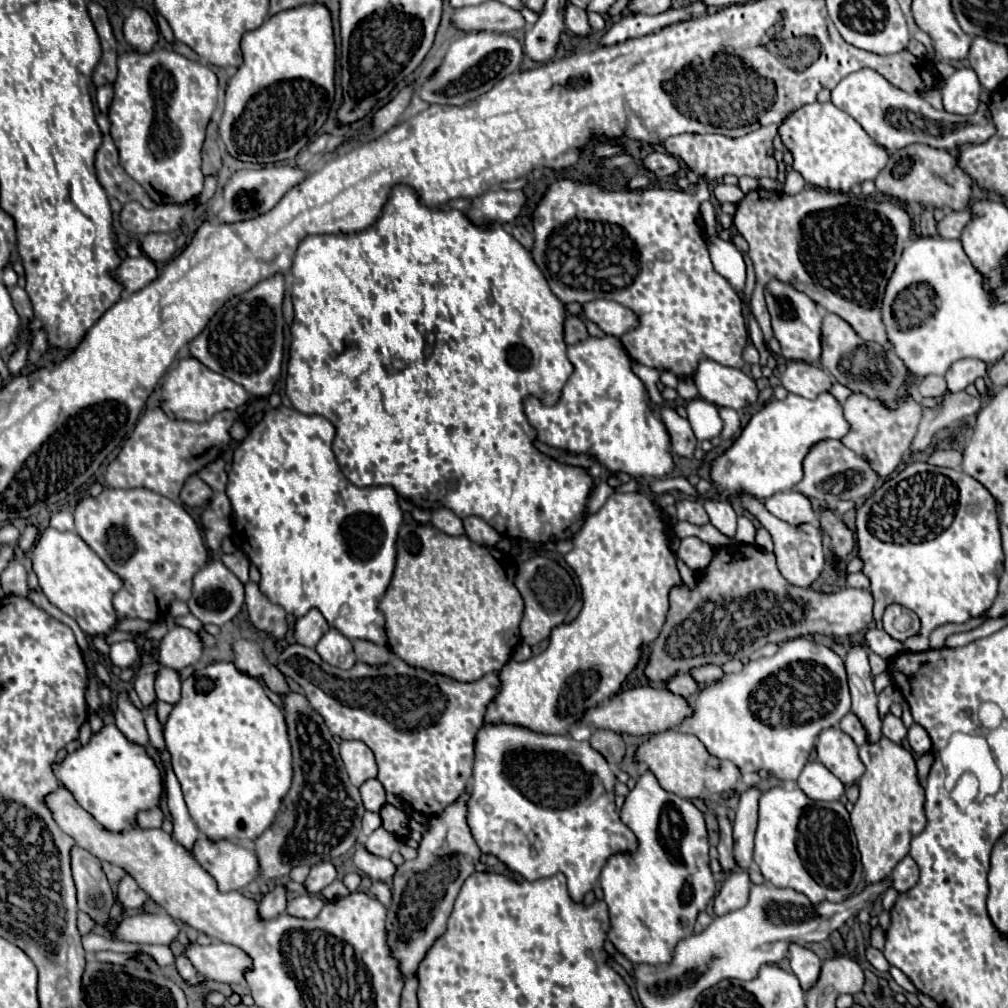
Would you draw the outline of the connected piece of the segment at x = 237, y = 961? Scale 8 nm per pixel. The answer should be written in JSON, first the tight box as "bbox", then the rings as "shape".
{"bbox":[183,944,251,982],"shape":[[[185,944],[183,954],[191,960],[197,972],[215,982],[243,982],[243,972],[251,968],[251,958],[231,944]]]}

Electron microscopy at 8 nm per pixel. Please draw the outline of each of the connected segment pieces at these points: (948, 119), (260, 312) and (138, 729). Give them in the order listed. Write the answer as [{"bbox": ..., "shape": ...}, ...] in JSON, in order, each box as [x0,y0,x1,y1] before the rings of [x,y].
[{"bbox":[831,68,995,150],"shape":[[[863,68],[845,76],[831,90],[831,102],[849,116],[853,116],[863,126],[863,130],[885,150],[899,150],[913,142],[951,150],[963,144],[983,144],[995,134],[995,124],[991,120],[991,110],[987,102],[979,102],[977,112],[973,112],[971,116],[935,110],[919,94],[907,94],[895,88],[871,68]]]},{"bbox":[189,272,285,398],"shape":[[[277,272],[275,276],[255,284],[251,290],[231,298],[209,320],[207,328],[189,344],[189,356],[197,358],[213,372],[235,380],[249,394],[259,398],[269,396],[281,376],[283,362],[283,296],[285,276]]]},{"bbox":[115,694,149,746],"shape":[[[121,694],[119,700],[117,700],[115,724],[131,744],[139,744],[139,746],[147,746],[149,744],[147,730],[145,730],[145,724],[143,724],[143,712],[137,710],[129,702],[127,694]]]}]

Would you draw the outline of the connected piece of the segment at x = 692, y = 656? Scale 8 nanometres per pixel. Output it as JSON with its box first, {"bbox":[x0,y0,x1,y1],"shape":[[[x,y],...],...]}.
{"bbox":[645,546,873,682],"shape":[[[727,546],[715,550],[713,562],[701,570],[695,590],[687,586],[673,588],[669,594],[669,614],[659,638],[651,646],[649,664],[645,674],[653,682],[667,682],[677,672],[687,672],[693,666],[701,664],[723,664],[733,658],[747,658],[755,650],[763,648],[769,642],[785,642],[797,636],[807,634],[825,634],[825,636],[851,636],[861,630],[867,630],[873,622],[873,596],[869,590],[859,590],[847,586],[835,594],[817,594],[811,588],[797,588],[785,582],[779,574],[775,556],[763,552],[755,546]]]}

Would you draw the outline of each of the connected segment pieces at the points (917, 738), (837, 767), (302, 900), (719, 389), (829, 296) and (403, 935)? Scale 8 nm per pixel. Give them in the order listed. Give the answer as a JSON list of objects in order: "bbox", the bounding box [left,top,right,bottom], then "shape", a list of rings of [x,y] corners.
[{"bbox":[907,724,931,756],"shape":[[[913,724],[913,726],[909,728],[907,740],[909,740],[911,750],[913,750],[917,756],[923,756],[923,754],[929,754],[929,752],[931,752],[931,738],[929,738],[929,734],[927,734],[919,724]]]},{"bbox":[817,728,865,784],"shape":[[[827,728],[819,734],[817,744],[819,762],[829,768],[843,784],[855,784],[865,772],[857,756],[857,744],[839,728]]]},{"bbox":[287,896,323,918],"shape":[[[297,896],[287,904],[287,914],[297,918],[315,918],[319,910],[323,908],[323,900],[311,898],[311,896]]]},{"bbox":[693,360,759,410],"shape":[[[701,360],[693,374],[693,382],[699,396],[719,408],[727,406],[741,410],[747,404],[755,404],[759,396],[753,378],[737,368],[721,366],[715,360]]]},{"bbox":[733,186,913,350],"shape":[[[805,186],[795,196],[757,190],[737,204],[733,224],[749,242],[749,256],[757,272],[751,310],[765,342],[773,334],[769,332],[763,286],[771,278],[779,278],[805,292],[823,310],[841,316],[863,340],[893,350],[883,328],[881,308],[887,280],[913,232],[913,220],[905,208],[893,200],[857,198],[851,192],[829,192],[815,186]]]},{"bbox":[387,794,481,976],"shape":[[[463,794],[455,804],[447,806],[439,816],[429,818],[431,830],[423,834],[417,850],[419,856],[399,866],[393,876],[393,904],[387,908],[387,932],[389,946],[393,948],[395,958],[401,962],[401,972],[405,976],[411,976],[417,970],[425,952],[445,932],[457,892],[467,876],[475,872],[475,862],[481,856],[469,832],[465,814],[467,794]]]}]

